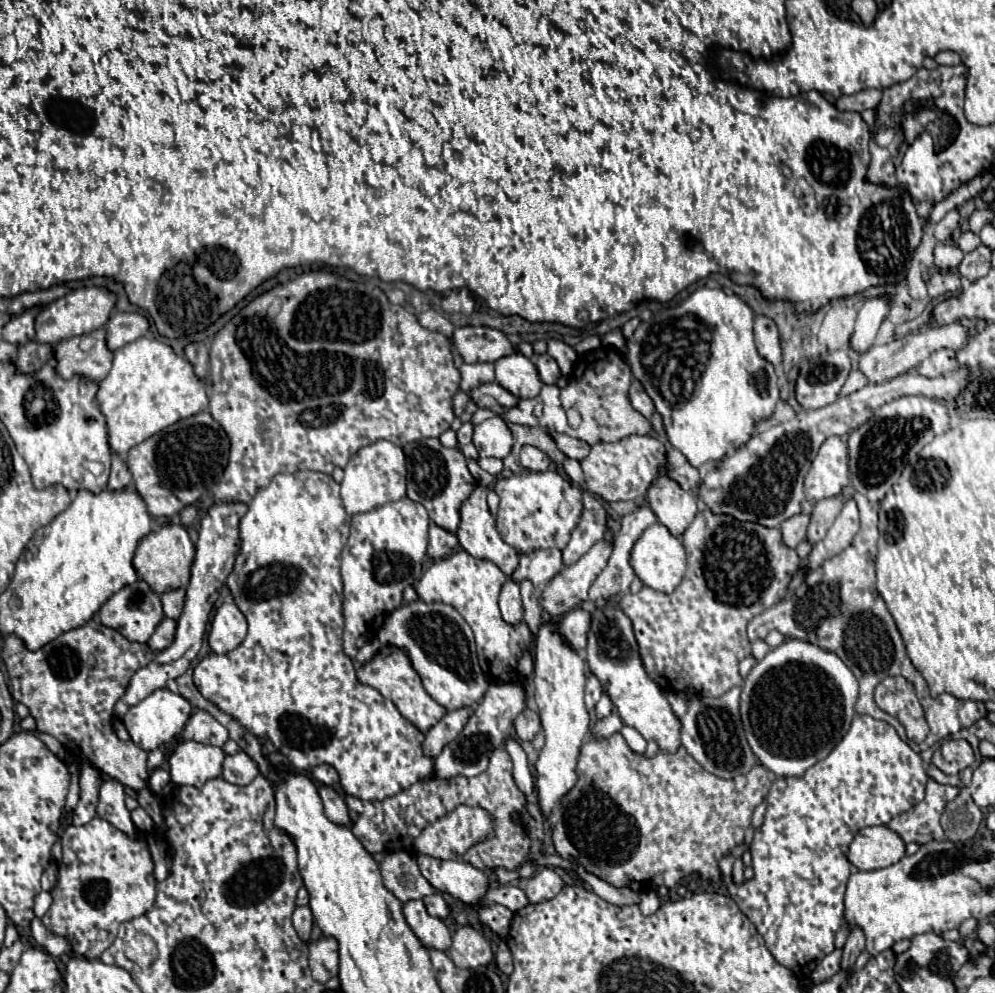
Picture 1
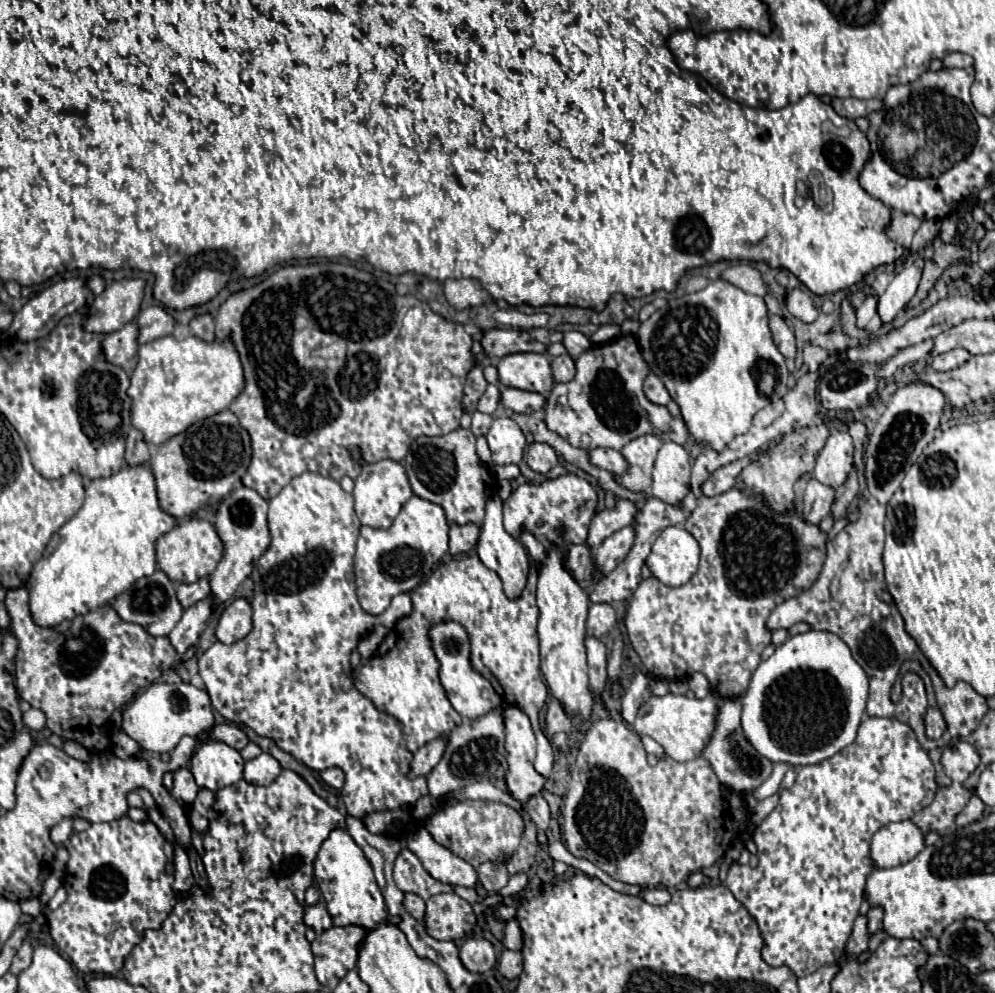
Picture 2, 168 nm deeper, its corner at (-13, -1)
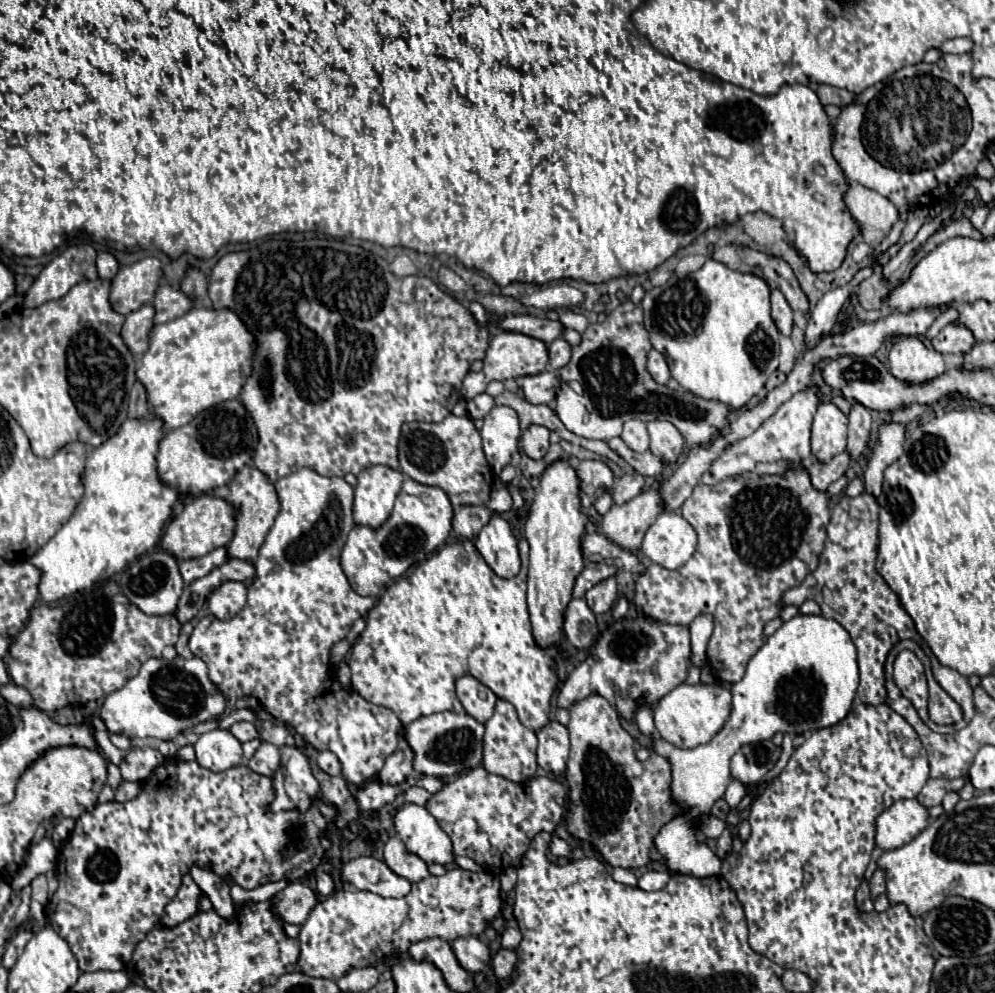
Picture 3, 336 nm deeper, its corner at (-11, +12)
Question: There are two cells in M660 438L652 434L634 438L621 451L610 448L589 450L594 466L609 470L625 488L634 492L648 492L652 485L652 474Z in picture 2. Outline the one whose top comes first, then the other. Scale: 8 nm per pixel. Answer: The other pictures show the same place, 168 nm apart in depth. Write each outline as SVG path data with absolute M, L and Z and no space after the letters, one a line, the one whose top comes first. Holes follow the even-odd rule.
M652 434L634 438L622 447L621 453L629 462L629 470L625 474L617 475L617 480L625 488L634 492L648 492L652 485L652 474L660 438Z
M595 448L589 450L590 461L594 466L609 470L614 475L625 474L629 470L629 462L627 462L621 451L610 448Z

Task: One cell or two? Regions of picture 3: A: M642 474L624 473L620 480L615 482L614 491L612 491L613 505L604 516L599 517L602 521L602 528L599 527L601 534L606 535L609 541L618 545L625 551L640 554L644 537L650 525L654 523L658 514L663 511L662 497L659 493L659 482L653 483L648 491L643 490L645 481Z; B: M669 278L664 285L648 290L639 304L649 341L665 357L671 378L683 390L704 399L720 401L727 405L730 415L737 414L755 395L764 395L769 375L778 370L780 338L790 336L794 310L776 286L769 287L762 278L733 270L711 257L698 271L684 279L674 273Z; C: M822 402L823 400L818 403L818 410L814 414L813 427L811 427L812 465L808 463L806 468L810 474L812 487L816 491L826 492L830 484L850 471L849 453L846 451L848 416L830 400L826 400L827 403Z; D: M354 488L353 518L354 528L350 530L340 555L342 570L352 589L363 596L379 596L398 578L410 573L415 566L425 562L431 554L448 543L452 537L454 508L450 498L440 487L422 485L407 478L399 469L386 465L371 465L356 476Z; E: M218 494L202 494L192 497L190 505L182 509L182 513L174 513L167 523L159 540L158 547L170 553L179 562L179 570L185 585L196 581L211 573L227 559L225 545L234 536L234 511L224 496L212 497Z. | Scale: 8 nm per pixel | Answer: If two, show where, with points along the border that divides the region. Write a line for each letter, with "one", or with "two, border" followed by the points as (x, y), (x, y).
A: two, border (643, 490), (622, 504), (613, 504)
B: two, border (772, 287), (770, 290), (770, 316), (781, 335)
C: two, border (845, 451), (839, 452), (828, 461), (812, 459)
D: two, border (406, 477), (402, 481), (391, 512), (383, 522), (375, 527), (355, 524)
E: two, border (224, 547), (220, 546), (202, 556), (179, 562)

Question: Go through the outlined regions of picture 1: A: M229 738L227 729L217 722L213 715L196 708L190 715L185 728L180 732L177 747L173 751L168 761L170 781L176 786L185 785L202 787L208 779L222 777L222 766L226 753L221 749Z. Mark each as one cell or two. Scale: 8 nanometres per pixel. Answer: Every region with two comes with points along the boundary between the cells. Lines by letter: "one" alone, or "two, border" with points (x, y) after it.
A: two, border (181, 740), (191, 739), (220, 747)

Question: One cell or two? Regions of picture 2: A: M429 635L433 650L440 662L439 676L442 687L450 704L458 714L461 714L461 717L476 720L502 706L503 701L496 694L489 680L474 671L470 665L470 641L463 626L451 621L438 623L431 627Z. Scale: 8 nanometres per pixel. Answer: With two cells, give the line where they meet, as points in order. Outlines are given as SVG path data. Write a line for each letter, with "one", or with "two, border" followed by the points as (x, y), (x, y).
A: one

